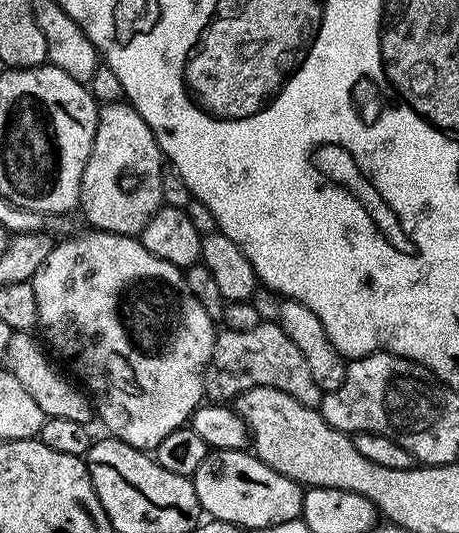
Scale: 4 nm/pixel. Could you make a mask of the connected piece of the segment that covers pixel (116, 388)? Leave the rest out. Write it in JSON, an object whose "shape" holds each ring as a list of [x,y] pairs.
{"shape":[[[101,231],[89,232],[82,233],[79,237],[70,237],[67,241],[59,240],[48,255],[48,259],[36,271],[32,284],[38,308],[38,325],[46,332],[45,340],[47,342],[50,340],[54,344],[53,352],[67,357],[71,367],[82,376],[81,384],[88,390],[93,408],[96,410],[96,417],[102,420],[102,425],[106,428],[105,432],[116,440],[128,443],[137,449],[153,451],[158,448],[160,439],[172,435],[172,431],[183,428],[193,418],[194,410],[203,404],[202,376],[205,373],[207,376],[208,366],[214,355],[216,322],[209,318],[204,307],[197,301],[196,295],[192,295],[192,291],[188,289],[183,270],[152,254],[141,244],[137,236]]]}

